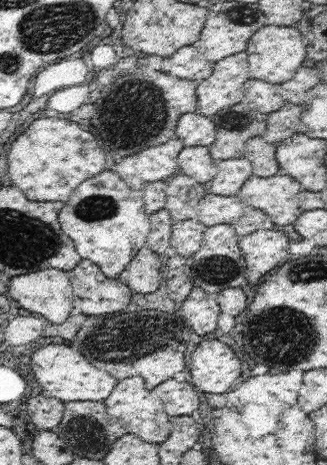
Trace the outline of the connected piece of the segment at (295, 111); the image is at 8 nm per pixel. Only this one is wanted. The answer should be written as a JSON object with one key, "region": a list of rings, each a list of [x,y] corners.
{"region":[[[286,102],[277,111],[268,113],[265,138],[278,144],[285,138],[299,133],[303,110],[304,106]]]}

